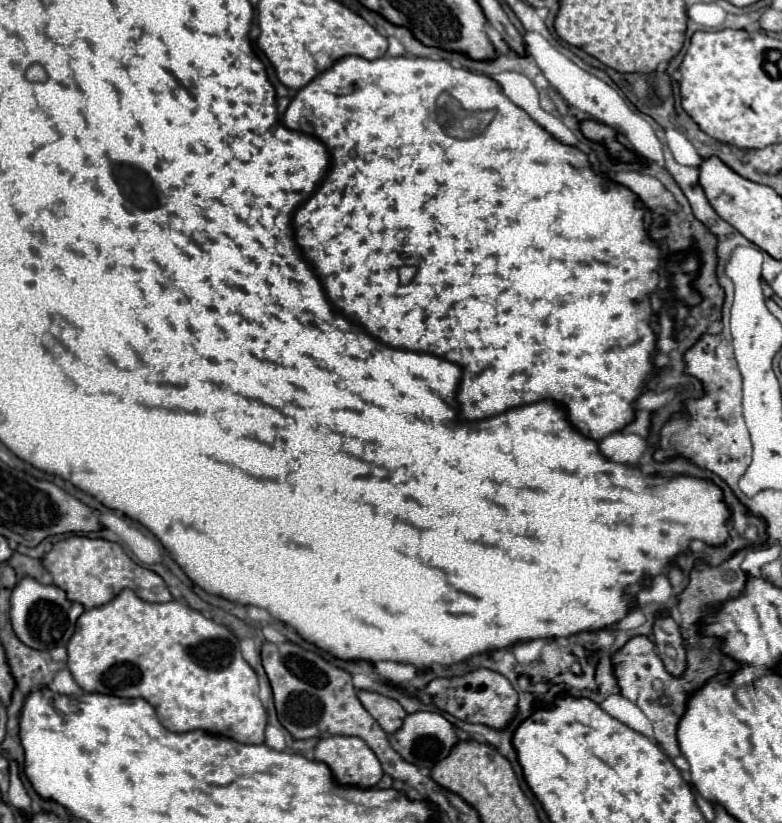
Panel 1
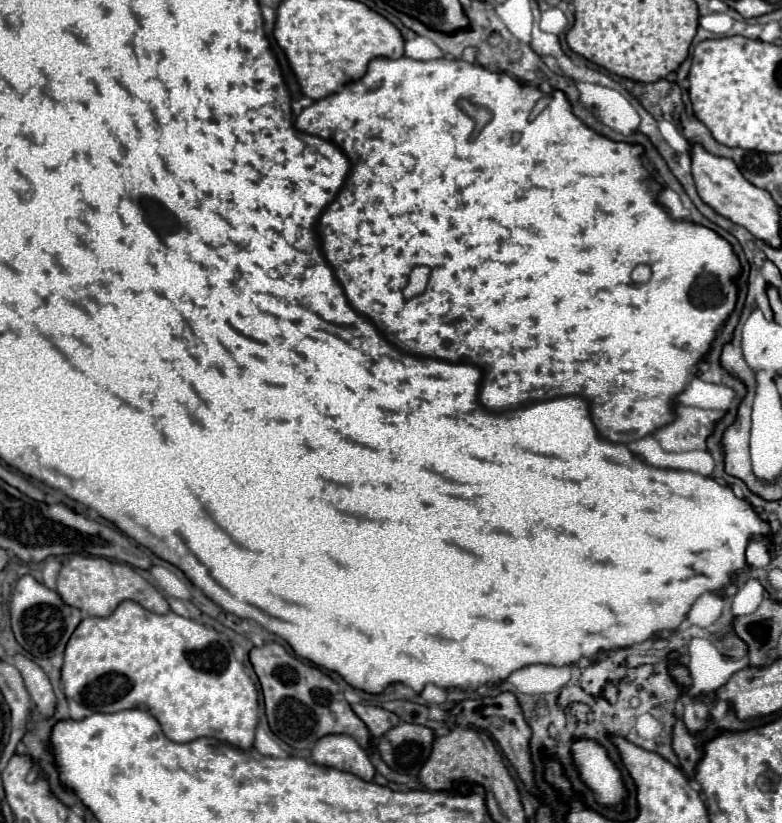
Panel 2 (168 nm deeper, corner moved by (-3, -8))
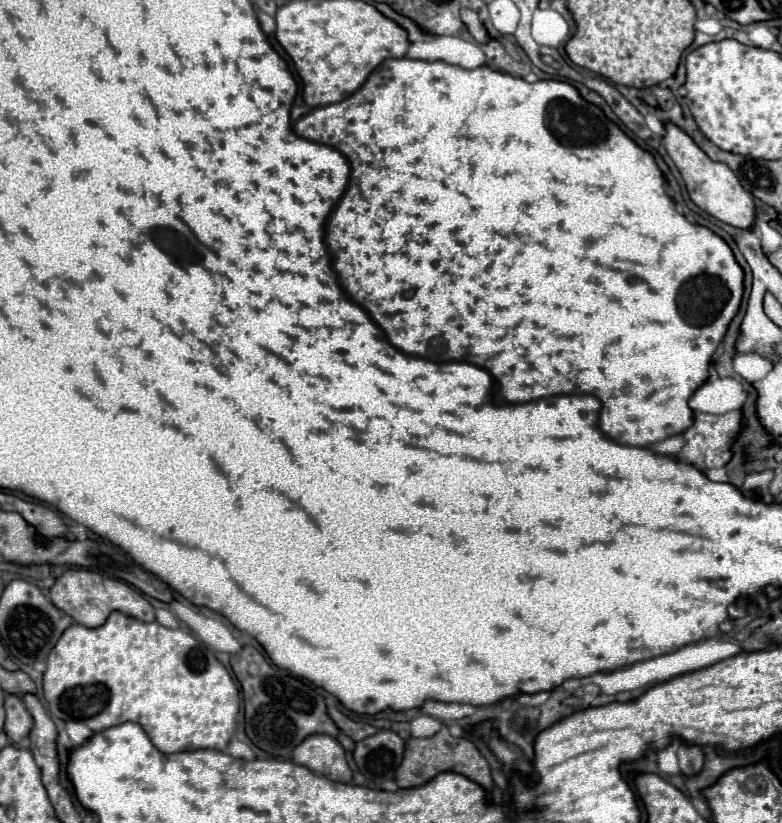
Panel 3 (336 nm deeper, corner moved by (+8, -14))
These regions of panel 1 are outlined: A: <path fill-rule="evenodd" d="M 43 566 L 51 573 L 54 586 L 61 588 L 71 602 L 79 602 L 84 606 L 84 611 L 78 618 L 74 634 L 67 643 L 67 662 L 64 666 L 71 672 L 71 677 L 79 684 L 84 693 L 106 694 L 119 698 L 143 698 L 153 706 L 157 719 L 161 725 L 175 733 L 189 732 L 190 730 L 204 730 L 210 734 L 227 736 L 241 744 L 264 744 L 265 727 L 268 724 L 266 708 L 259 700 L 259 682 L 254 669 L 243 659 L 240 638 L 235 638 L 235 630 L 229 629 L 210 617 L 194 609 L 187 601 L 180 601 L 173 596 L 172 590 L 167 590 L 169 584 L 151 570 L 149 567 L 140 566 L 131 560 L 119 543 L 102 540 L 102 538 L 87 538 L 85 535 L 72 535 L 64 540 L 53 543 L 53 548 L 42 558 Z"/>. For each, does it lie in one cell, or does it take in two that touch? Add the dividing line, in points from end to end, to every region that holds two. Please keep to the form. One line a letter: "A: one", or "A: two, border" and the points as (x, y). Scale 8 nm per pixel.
A: two, border (175, 598), (163, 602), (144, 601), (129, 588), (124, 588), (105, 603), (84, 609)

